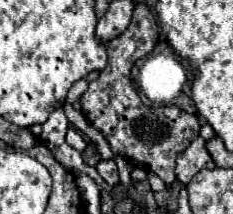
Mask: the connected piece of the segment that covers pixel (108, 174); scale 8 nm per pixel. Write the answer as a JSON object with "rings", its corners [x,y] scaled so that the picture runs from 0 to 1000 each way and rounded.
{"rings":[[[468,743],[468,752],[425,752],[416,762],[416,799],[425,799],[425,818],[468,855],[468,864],[502,864],[511,855],[511,808],[502,808],[502,771],[494,771],[494,752],[485,743]]]}

